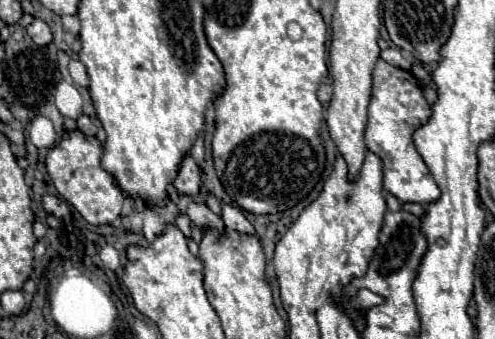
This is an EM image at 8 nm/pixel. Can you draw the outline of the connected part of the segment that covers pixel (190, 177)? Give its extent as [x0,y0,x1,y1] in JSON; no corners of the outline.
[173,154,201,196]

